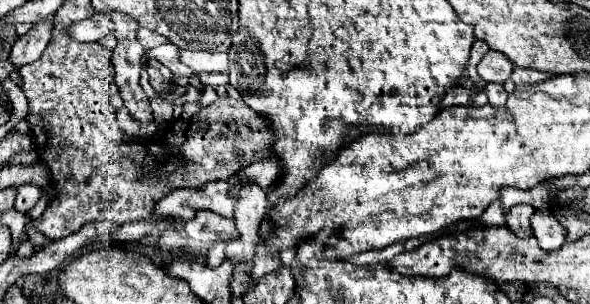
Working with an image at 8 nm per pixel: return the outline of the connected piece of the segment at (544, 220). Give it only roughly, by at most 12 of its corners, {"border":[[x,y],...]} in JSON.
{"border":[[549,212],[531,216],[535,238],[543,250],[557,250],[567,228]]}

